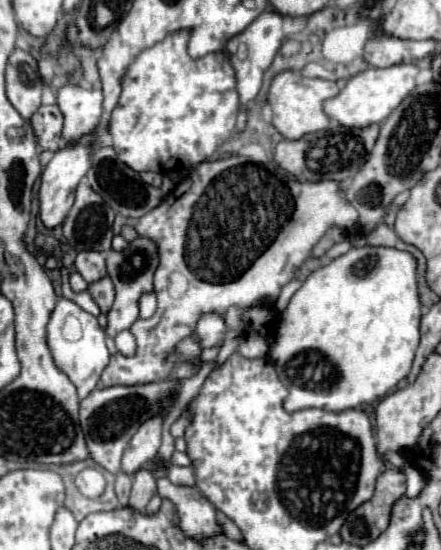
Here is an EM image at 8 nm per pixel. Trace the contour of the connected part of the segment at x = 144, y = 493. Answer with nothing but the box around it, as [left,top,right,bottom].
[130,468,156,510]

